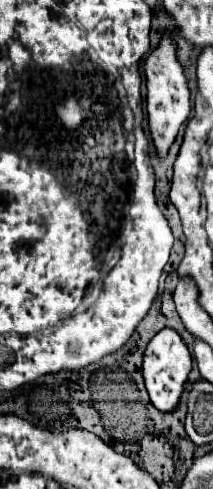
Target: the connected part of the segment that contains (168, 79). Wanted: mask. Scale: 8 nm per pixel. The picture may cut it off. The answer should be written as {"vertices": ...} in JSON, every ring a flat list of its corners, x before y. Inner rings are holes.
{"vertices":[[168,30,162,34,158,46,150,52,144,64,144,74,146,74,146,116,148,116,148,128,150,136,158,154,158,160,164,160,168,156,168,150,172,142,178,136,180,126,186,122,190,114,190,88,188,88,188,78,184,74,184,68,176,56,178,44,174,34]]}

